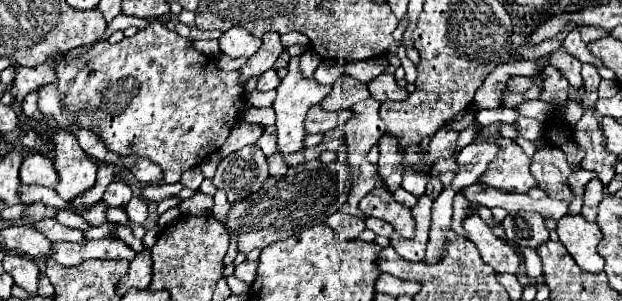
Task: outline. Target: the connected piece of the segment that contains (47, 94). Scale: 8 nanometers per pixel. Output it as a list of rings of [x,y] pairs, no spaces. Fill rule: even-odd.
[[[153,21],[147,29],[141,29],[115,45],[97,41],[87,53],[75,59],[53,55],[53,59],[47,59],[45,63],[55,67],[57,79],[55,83],[37,89],[37,105],[43,115],[35,121],[37,131],[45,137],[53,133],[47,119],[55,119],[57,127],[67,133],[79,125],[81,129],[95,133],[115,155],[151,159],[157,163],[163,169],[163,183],[177,183],[183,171],[199,165],[209,153],[217,151],[237,123],[237,111],[245,101],[245,91],[239,85],[239,71],[221,71],[213,63],[213,57],[191,49],[191,39],[179,37],[161,21]]]

